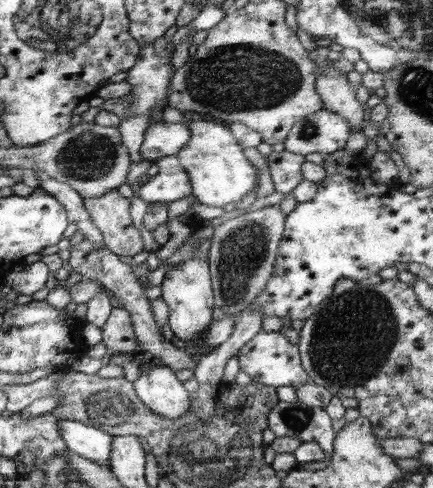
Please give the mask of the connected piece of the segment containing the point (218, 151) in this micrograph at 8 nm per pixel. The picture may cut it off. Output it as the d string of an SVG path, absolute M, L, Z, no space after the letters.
M187 117L183 123L190 128L190 141L175 156L190 178L192 194L197 203L224 208L226 204L239 203L248 193L256 190L256 168L244 156L244 148L236 141L228 125L202 118L188 120Z

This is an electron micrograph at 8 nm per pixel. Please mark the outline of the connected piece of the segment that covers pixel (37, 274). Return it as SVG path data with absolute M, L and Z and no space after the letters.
M38 261L28 266L16 266L7 276L7 286L10 286L16 295L31 295L46 286L48 276L50 276L50 270L44 262Z

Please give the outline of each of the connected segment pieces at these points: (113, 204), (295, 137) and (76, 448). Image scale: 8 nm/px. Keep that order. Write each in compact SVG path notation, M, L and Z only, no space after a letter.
M112 190L100 198L84 199L84 206L110 252L118 257L134 257L144 251L142 233L134 226L128 198Z
M328 109L312 112L298 120L284 142L286 150L306 156L319 153L324 156L338 152L350 138L350 124L336 112Z
M65 418L58 419L58 429L60 429L60 436L69 451L89 458L98 464L109 466L114 436L99 428Z

